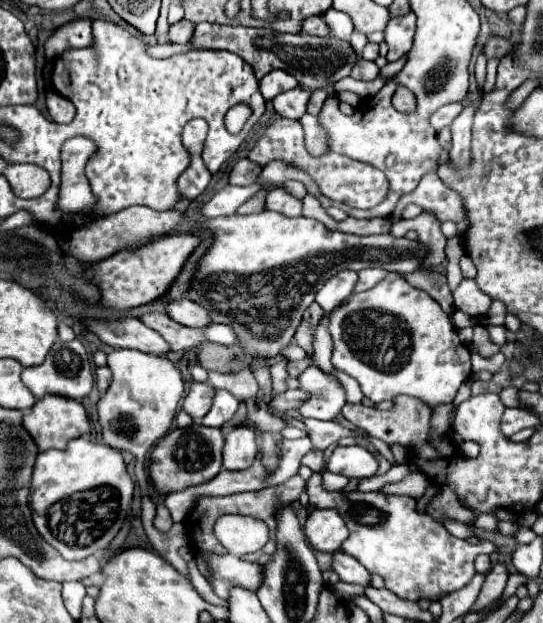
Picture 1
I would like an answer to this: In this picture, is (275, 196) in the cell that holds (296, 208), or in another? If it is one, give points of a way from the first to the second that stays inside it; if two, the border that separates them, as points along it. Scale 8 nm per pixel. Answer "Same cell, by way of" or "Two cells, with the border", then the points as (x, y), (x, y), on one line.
Same cell, by way of (293, 203)

